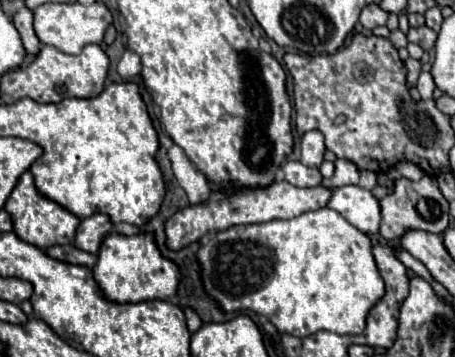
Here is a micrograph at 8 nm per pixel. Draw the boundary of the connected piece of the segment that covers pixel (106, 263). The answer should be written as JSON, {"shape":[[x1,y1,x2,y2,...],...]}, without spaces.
{"shape":[[107,234,101,242,97,262,91,268,97,286,111,302,145,302,145,300,165,300,177,292,179,268,161,256,151,234,121,236]]}

